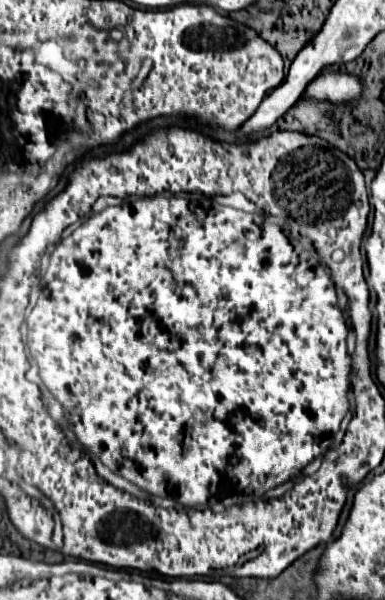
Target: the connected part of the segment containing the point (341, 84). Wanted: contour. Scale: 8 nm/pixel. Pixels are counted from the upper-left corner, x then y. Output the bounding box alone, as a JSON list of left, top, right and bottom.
[305,73,361,103]

